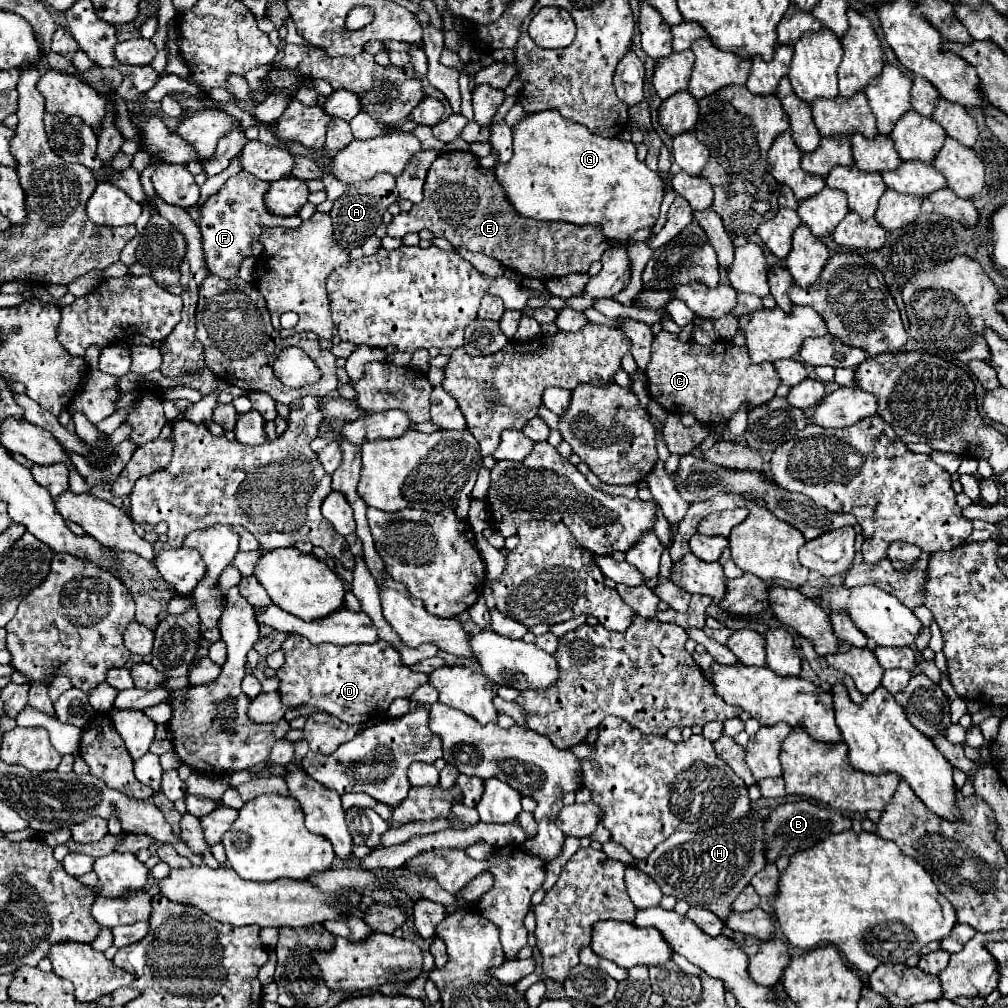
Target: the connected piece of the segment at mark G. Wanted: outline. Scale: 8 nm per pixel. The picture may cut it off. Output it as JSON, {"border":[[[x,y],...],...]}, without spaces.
{"border":[[[545,110],[537,114],[527,114],[521,122],[513,126],[513,158],[507,164],[497,162],[493,166],[497,182],[501,182],[505,196],[513,208],[533,220],[561,220],[571,224],[601,224],[605,236],[615,242],[625,242],[635,230],[651,228],[659,216],[663,200],[663,182],[651,172],[645,162],[637,160],[637,150],[633,142],[623,142],[619,138],[599,138],[585,126],[563,118],[557,110]]]}

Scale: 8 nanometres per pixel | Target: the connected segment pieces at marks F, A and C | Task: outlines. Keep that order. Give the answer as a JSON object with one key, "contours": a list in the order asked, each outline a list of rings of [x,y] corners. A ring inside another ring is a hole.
{"contours":[[[[239,172],[235,178],[229,178],[225,186],[215,194],[209,196],[201,208],[201,234],[203,234],[203,250],[207,270],[219,278],[235,278],[239,264],[251,256],[251,244],[259,240],[263,228],[297,228],[303,220],[299,216],[283,218],[273,216],[267,212],[263,204],[263,196],[269,188],[269,182],[263,182],[247,172]]],[[[377,174],[377,178],[369,178],[369,182],[349,184],[347,190],[343,192],[343,196],[335,200],[335,206],[331,210],[335,242],[345,250],[363,246],[363,242],[375,234],[377,226],[383,220],[383,214],[387,212],[387,208],[393,202],[397,202],[397,198],[399,198],[399,194],[397,194],[397,186],[395,186],[395,178],[391,174]]],[[[667,330],[659,332],[651,346],[651,360],[647,364],[647,390],[649,396],[659,402],[667,412],[691,412],[701,424],[713,426],[721,420],[731,418],[741,404],[749,402],[749,410],[755,406],[761,406],[769,402],[775,396],[775,390],[779,386],[779,374],[775,372],[773,364],[753,364],[745,346],[715,342],[711,346],[701,346],[697,342],[679,342],[677,334],[671,334]]]]}

